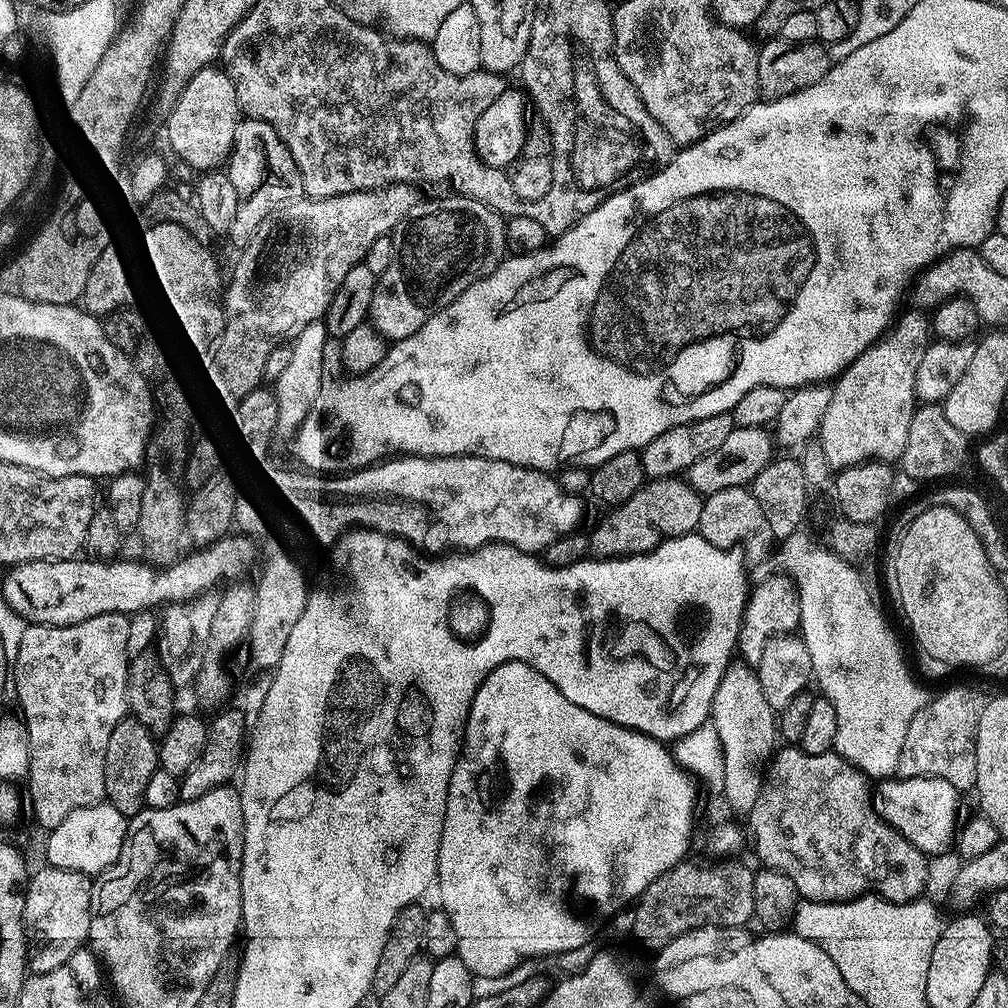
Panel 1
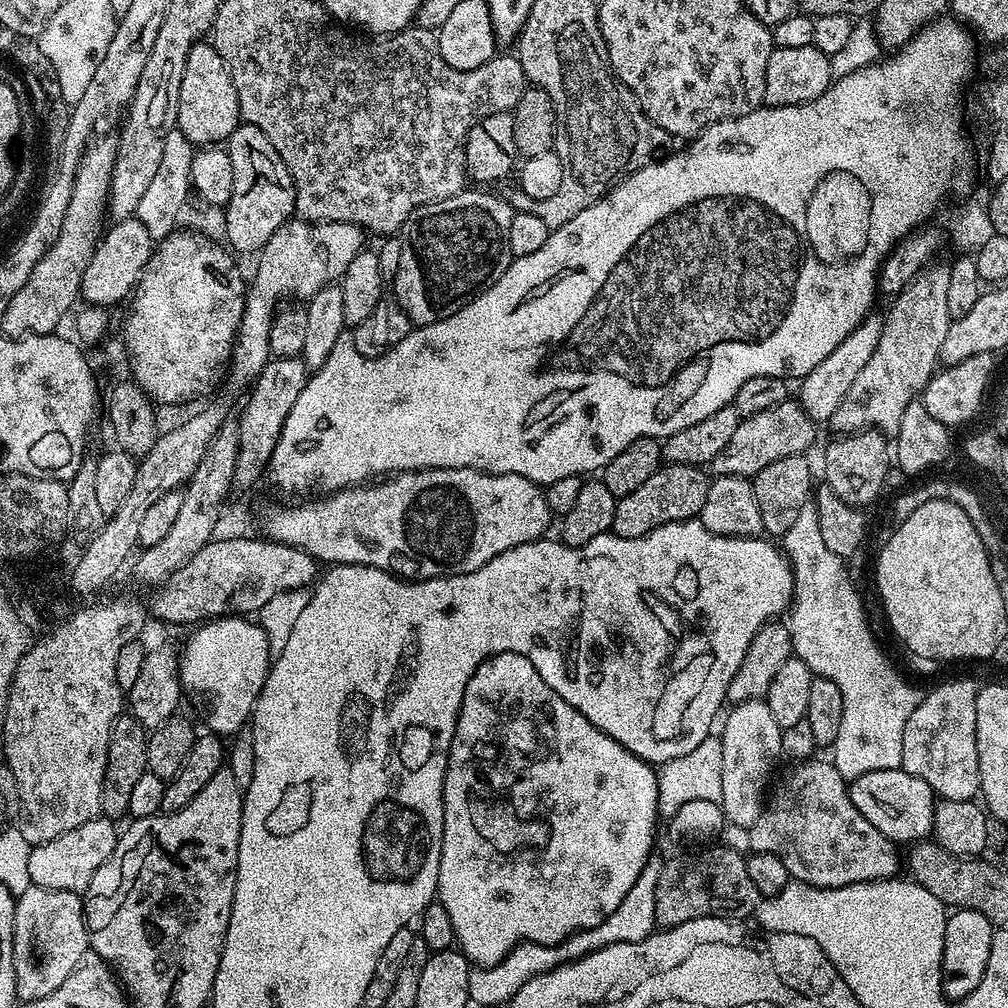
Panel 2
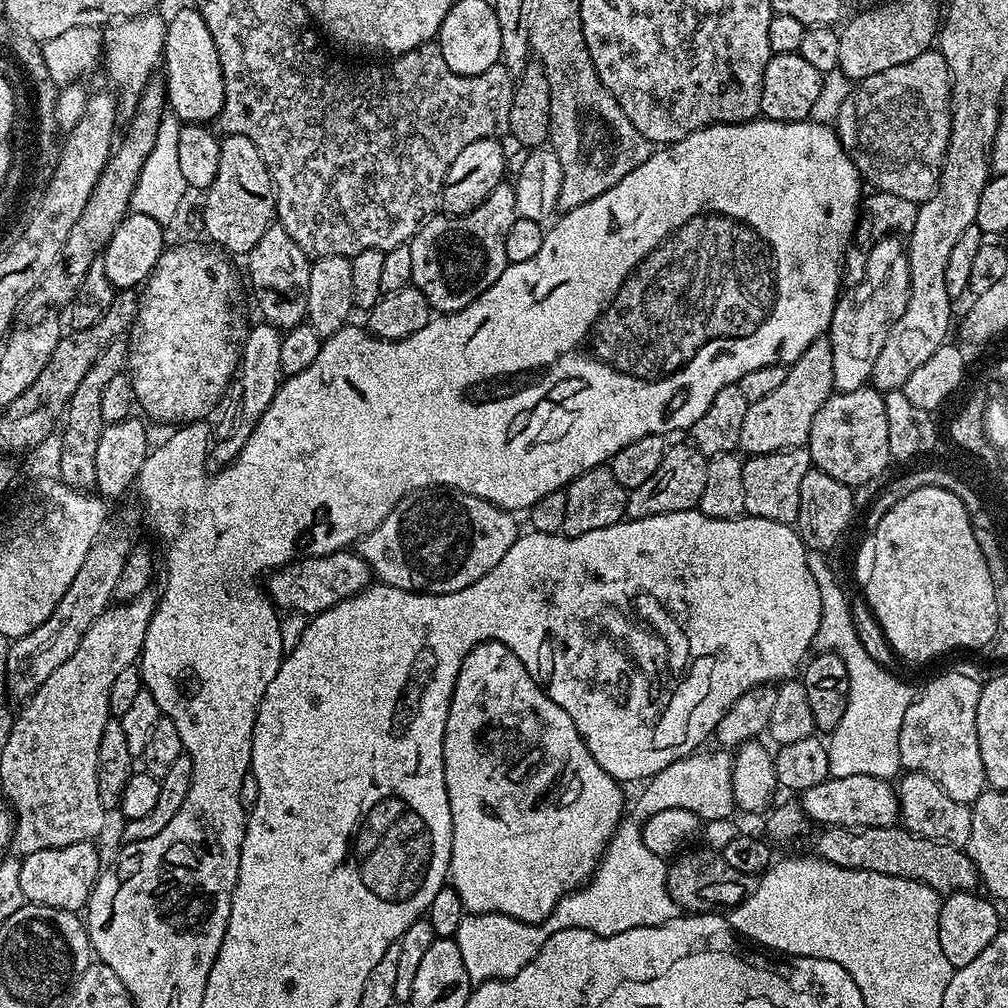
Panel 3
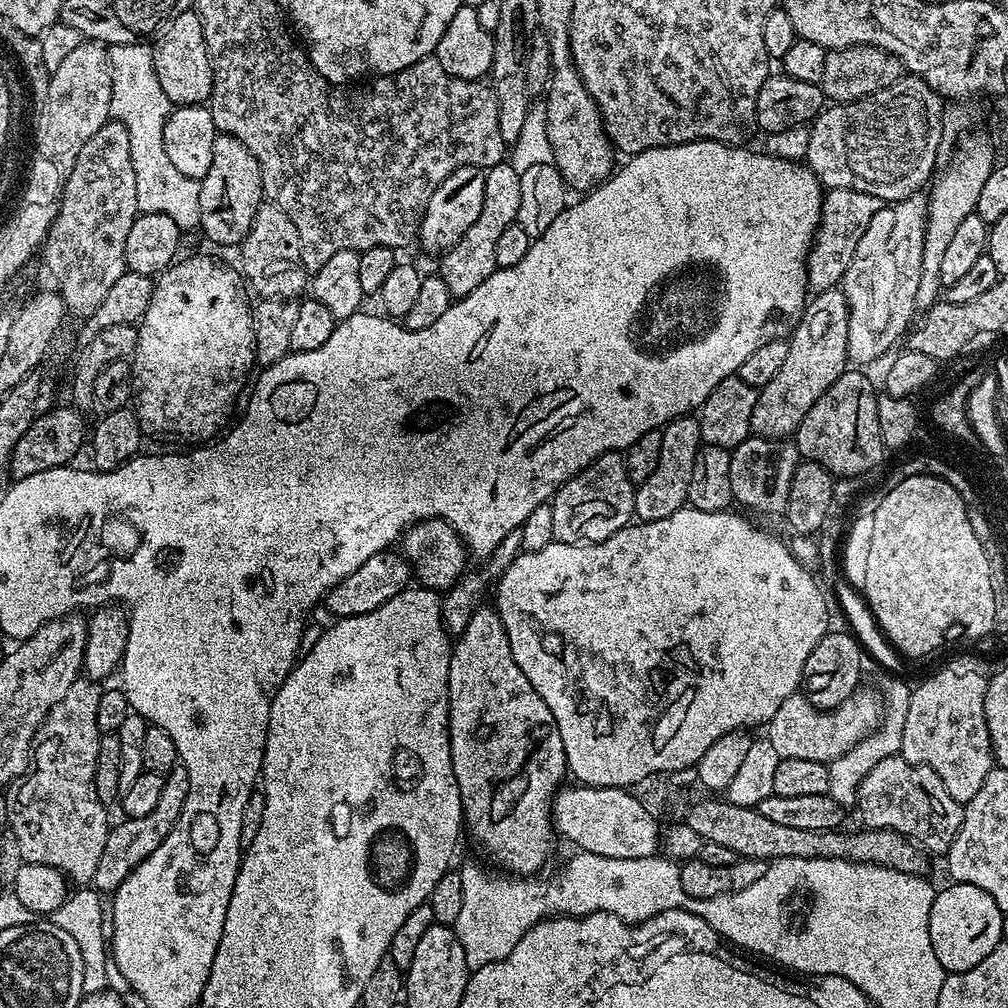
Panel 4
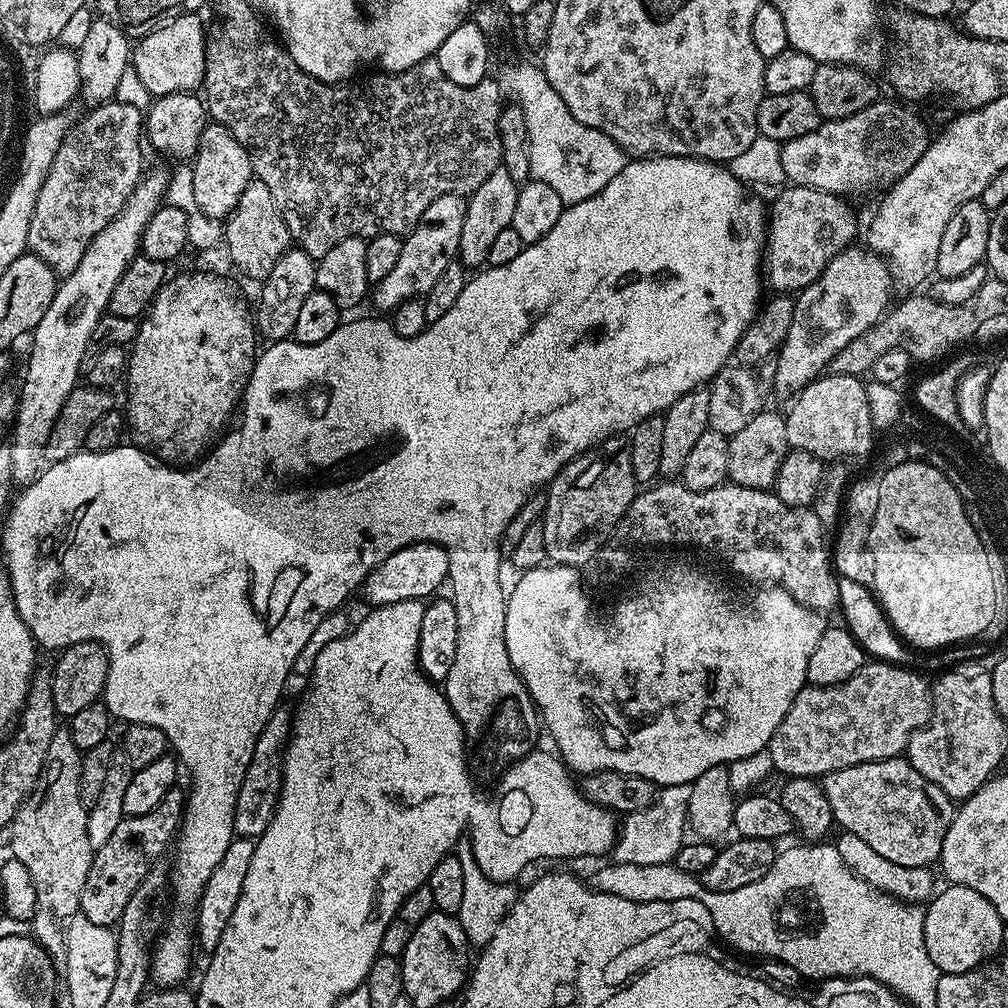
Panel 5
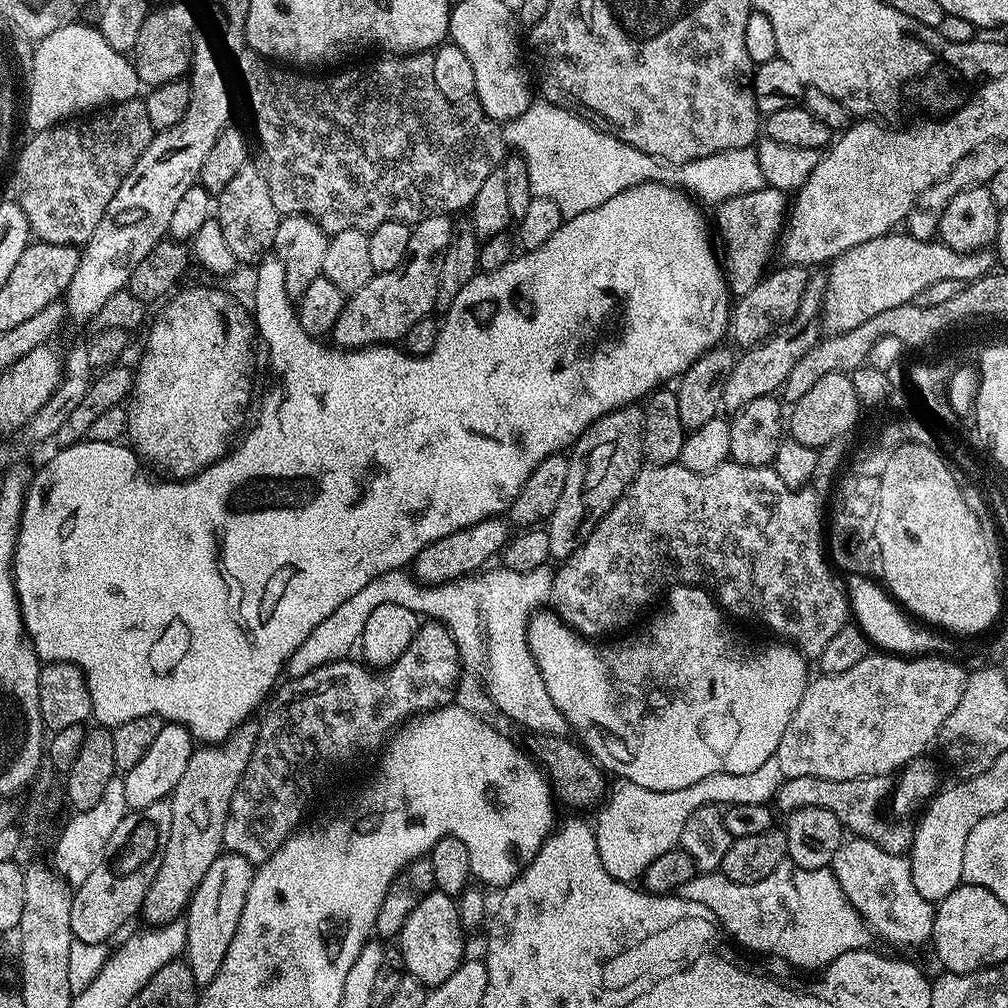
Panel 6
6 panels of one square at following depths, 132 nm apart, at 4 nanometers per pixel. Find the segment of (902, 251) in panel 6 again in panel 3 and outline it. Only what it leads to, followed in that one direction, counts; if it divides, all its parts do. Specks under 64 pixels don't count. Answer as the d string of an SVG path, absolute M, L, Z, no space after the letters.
M821 338L806 346L803 354L793 364L788 365L786 378L768 397L749 404L746 419L742 422L739 451L748 456L757 456L807 445L810 422L814 422L814 414L822 410L833 391L832 343L827 338Z

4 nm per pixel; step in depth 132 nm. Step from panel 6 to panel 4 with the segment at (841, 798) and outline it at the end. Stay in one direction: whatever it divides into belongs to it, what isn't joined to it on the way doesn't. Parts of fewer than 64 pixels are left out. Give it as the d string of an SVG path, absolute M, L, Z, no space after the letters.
M899 754L882 758L882 762L878 762L878 766L874 766L866 778L862 778L856 787L855 804L869 829L896 831L928 854L947 853L964 817L964 805L950 798L946 786L942 786L942 778L938 778L934 770L912 764Z

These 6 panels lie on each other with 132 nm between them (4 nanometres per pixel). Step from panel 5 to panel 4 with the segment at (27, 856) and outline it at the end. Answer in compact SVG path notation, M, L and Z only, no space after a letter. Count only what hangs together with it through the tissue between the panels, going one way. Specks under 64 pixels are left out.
M94 682L73 685L67 694L52 708L51 719L43 725L43 733L54 738L56 748L37 747L31 753L31 764L18 787L9 787L6 795L7 811L10 813L10 831L16 835L23 859L29 864L45 864L57 868L73 885L84 886L98 870L102 850L110 831L109 809L96 799L96 759L102 733L97 726L97 702L101 687Z

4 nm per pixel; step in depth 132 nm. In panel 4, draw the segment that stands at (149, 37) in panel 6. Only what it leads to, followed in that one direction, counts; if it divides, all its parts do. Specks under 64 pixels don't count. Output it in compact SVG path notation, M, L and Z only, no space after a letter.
M180 10L159 29L155 37L150 61L157 72L157 80L174 106L203 105L212 95L212 63L206 50L200 19L192 10Z

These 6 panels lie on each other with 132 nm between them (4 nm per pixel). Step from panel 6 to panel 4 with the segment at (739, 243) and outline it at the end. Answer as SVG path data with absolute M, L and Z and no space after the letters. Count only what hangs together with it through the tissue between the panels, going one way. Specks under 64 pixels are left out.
M829 189L824 196L820 222L816 229L814 243L808 258L808 286L813 293L825 292L827 288L837 287L844 275L844 267L850 262L858 238L866 234L870 218L882 207L878 196L858 192L854 189Z

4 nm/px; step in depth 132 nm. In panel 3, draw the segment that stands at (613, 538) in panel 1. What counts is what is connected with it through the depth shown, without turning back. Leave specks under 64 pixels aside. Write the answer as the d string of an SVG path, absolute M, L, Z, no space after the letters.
M691 443L665 447L662 466L654 470L654 478L642 482L628 494L629 520L641 520L647 516L663 517L668 512L690 512L699 505L702 489L706 486L706 466L709 457L703 456Z

